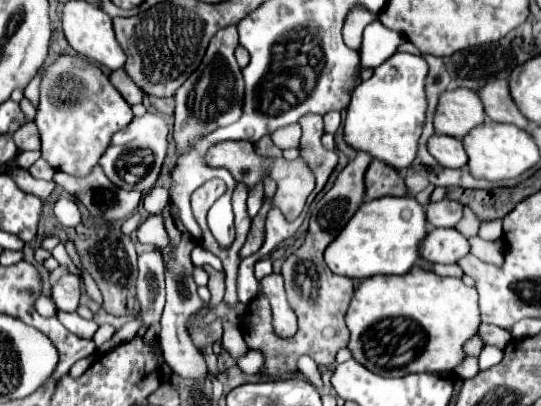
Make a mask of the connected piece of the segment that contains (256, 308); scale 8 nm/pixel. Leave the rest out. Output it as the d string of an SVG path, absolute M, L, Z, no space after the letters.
M357 152L355 160L343 168L343 172L337 176L333 188L315 206L315 210L311 214L309 232L307 232L303 244L295 252L291 252L281 264L281 276L285 280L287 300L299 318L297 334L287 340L273 334L270 304L265 296L261 296L261 292L247 304L247 312L245 312L245 318L241 318L239 328L243 332L245 344L263 354L265 364L261 368L261 374L265 374L265 376L277 377L295 374L299 370L297 360L301 356L311 356L319 368L329 368L335 362L337 350L345 348L349 342L345 314L347 314L349 302L353 298L353 282L345 276L331 274L331 270L325 266L323 250L325 250L325 246L329 246L329 242L333 242L333 238L339 234L339 230L345 226L345 222L349 222L349 218L355 214L357 206L361 206L363 194L365 194L363 174L365 174L369 162L371 162L369 154Z

